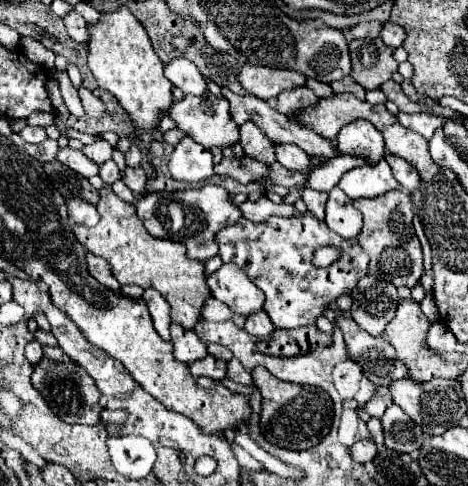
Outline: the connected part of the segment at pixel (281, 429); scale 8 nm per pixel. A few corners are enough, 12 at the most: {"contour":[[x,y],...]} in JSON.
{"contour":[[251,372],[261,434],[287,450],[327,436],[333,402],[315,386]]}

